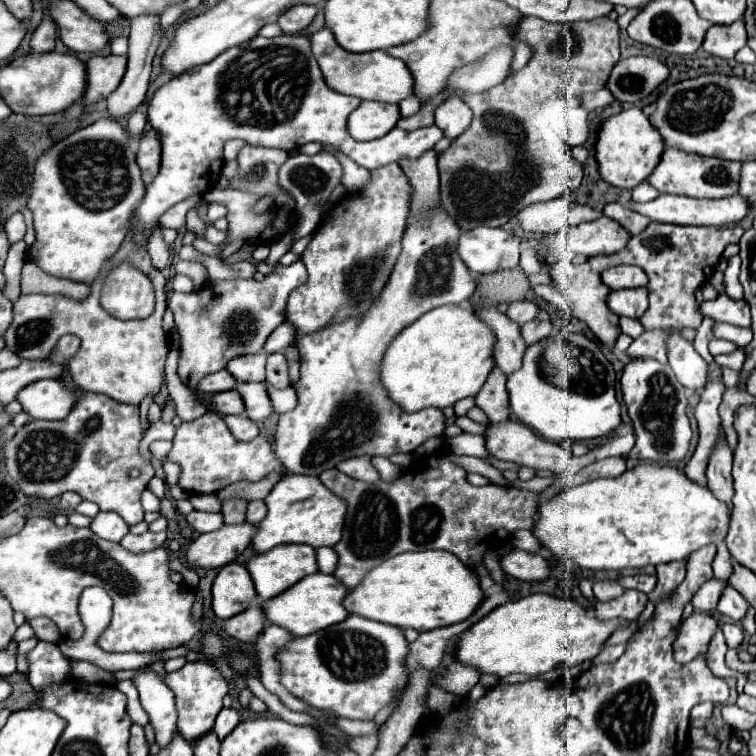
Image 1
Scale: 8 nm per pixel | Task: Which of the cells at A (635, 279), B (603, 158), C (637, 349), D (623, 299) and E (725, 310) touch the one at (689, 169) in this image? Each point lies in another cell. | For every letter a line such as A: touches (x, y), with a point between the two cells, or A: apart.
A: apart
B: touches (657, 164)
C: apart
D: apart
E: apart

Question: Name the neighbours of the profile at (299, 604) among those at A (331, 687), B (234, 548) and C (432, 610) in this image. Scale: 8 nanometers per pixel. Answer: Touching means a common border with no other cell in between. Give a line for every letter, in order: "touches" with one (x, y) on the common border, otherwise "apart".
A: touches (323, 628)
B: apart
C: touches (343, 603)

